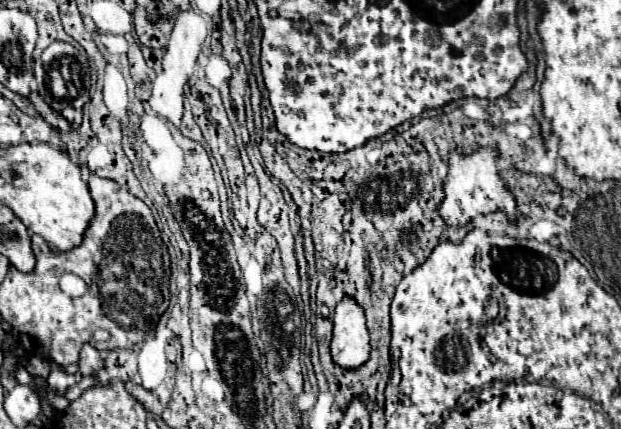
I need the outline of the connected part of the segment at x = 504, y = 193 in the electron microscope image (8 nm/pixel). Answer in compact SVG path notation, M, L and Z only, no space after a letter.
M492 146L478 148L474 152L466 152L464 148L454 148L448 154L448 172L444 178L444 200L436 208L440 218L448 226L464 226L472 218L480 214L492 214L492 212L504 212L508 220L518 220L518 206L520 202L514 198L514 190L506 186L504 180L500 180L500 166L496 162L498 150Z

